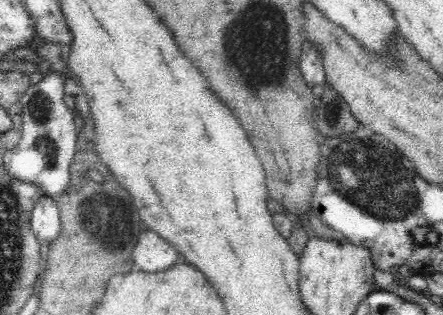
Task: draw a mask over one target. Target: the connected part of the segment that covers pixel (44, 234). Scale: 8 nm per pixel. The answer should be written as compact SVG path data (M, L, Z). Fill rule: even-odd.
M41 196L31 210L30 226L39 243L53 243L59 236L62 224L55 198Z

